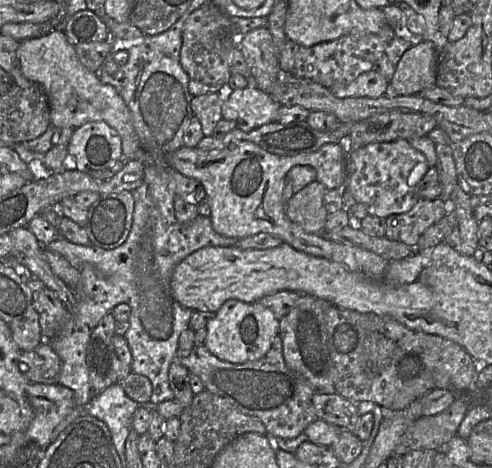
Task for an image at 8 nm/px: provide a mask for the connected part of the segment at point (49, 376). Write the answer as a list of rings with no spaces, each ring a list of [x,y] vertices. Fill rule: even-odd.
[[[47,341],[20,355],[19,369],[29,383],[58,383],[62,362]]]

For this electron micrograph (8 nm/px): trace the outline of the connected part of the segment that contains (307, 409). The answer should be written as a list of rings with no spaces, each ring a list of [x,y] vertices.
[[[279,335],[260,359],[242,364],[222,361],[204,345],[195,346],[186,357],[177,357],[181,365],[197,375],[205,390],[227,399],[241,412],[258,418],[267,432],[275,437],[295,438],[317,419],[312,398],[317,391],[303,376],[288,368]]]

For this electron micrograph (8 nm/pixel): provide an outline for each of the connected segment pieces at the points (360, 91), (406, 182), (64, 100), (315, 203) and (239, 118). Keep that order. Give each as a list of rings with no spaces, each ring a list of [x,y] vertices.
[[[374,68],[360,74],[348,85],[333,86],[330,90],[337,98],[378,98],[389,92],[389,82]]]
[[[405,139],[371,143],[353,150],[347,150],[346,147],[346,183],[343,189],[352,195],[356,203],[362,203],[366,206],[368,215],[385,220],[390,215],[403,214],[411,210],[419,200],[417,191],[428,169],[425,156]]]
[[[53,30],[50,33],[35,39],[18,41],[16,57],[22,74],[30,81],[38,84],[44,91],[50,109],[50,125],[57,127],[72,127],[74,129],[95,121],[103,121],[115,129],[121,138],[122,160],[136,160],[145,166],[153,163],[152,157],[142,148],[132,123],[131,113],[122,97],[111,85],[103,84],[96,73],[86,69],[78,60],[75,47],[67,40],[62,30]]]
[[[315,180],[295,193],[285,205],[288,219],[307,233],[321,234],[328,216],[323,201],[326,191],[324,185]]]
[[[250,84],[223,96],[222,119],[233,121],[244,132],[275,122],[279,107],[270,95]]]

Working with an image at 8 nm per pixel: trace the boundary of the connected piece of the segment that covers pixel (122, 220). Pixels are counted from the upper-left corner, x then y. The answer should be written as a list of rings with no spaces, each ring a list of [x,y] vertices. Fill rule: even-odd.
[[[130,191],[100,196],[88,208],[84,228],[92,245],[112,250],[121,246],[131,231],[134,197]]]

